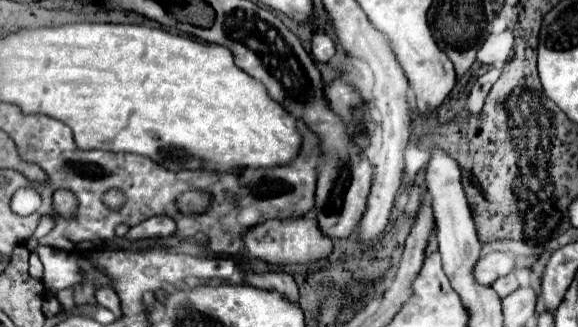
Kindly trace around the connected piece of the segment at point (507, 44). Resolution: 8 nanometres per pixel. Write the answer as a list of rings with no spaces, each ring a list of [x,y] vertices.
[[[502,31],[502,33],[492,33],[484,41],[484,45],[478,51],[478,61],[480,63],[504,63],[512,57],[514,49],[514,33],[512,31]]]

